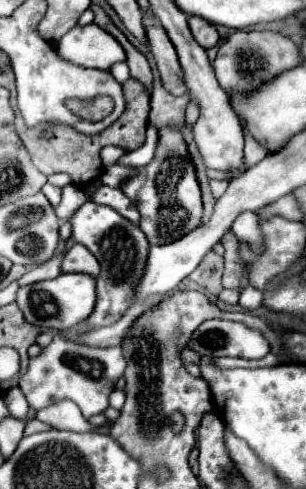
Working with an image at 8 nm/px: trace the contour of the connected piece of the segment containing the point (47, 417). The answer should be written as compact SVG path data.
M68 399L53 403L37 412L36 418L41 422L51 425L53 429L65 431L97 431L97 427L87 425L79 407Z

